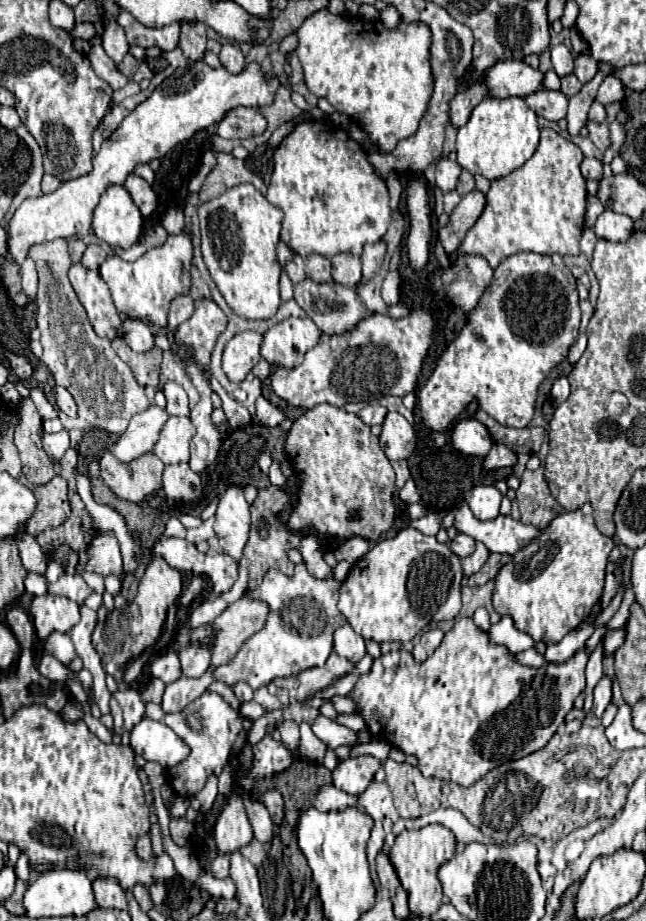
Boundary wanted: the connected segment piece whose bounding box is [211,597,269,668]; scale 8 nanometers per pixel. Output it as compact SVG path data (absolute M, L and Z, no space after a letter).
M241 597L233 605L229 605L213 621L213 625L217 627L217 635L215 635L211 665L216 668L233 659L239 647L251 635L263 629L267 615L269 615L269 605L265 605L265 601L257 601L251 597Z

